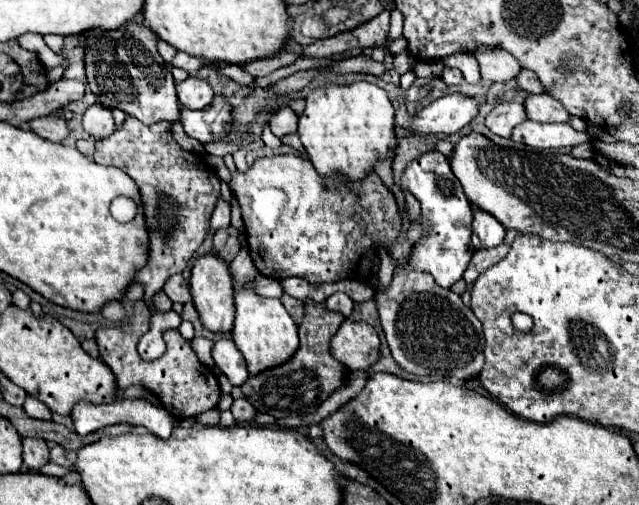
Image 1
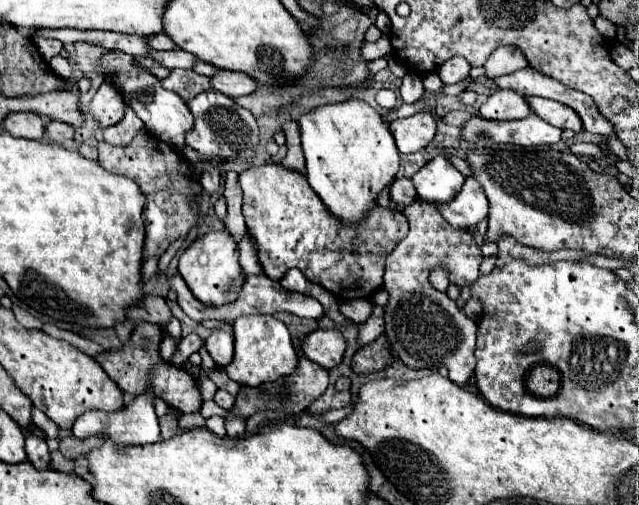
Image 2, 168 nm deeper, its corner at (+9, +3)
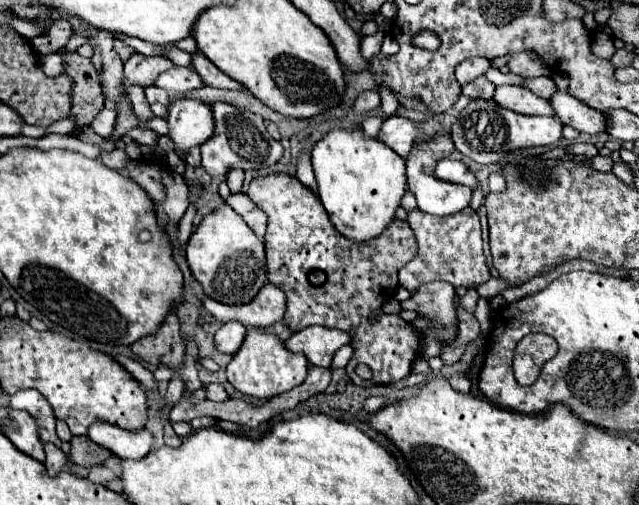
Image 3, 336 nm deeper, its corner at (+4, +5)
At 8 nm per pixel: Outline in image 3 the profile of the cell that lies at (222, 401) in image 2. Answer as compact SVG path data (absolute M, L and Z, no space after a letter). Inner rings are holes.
M206 384L204 390L206 390L206 398L210 398L210 400L226 400L228 398L226 390L220 384Z

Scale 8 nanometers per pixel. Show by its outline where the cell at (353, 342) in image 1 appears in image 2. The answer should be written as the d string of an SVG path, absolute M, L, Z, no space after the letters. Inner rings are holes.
M317 328L303 342L305 356L309 360L321 364L327 370L331 370L331 368L341 364L345 348L347 348L347 340L337 328L331 328L331 330Z

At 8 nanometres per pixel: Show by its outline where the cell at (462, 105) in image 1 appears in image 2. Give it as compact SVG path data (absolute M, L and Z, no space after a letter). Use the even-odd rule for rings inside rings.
M419 112L409 118L399 118L389 124L395 144L401 154L411 154L425 148L437 130L437 118L431 112Z

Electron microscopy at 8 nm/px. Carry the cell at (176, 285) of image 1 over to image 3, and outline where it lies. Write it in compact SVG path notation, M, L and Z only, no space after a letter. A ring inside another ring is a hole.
M266 284L256 298L250 304L244 306L226 306L220 304L212 298L206 298L202 302L204 310L208 314L212 314L214 318L218 318L220 322L228 322L228 320L238 320L244 326L254 326L254 328L268 328L274 326L276 322L280 322L284 318L284 308L286 308L286 296L280 288Z

